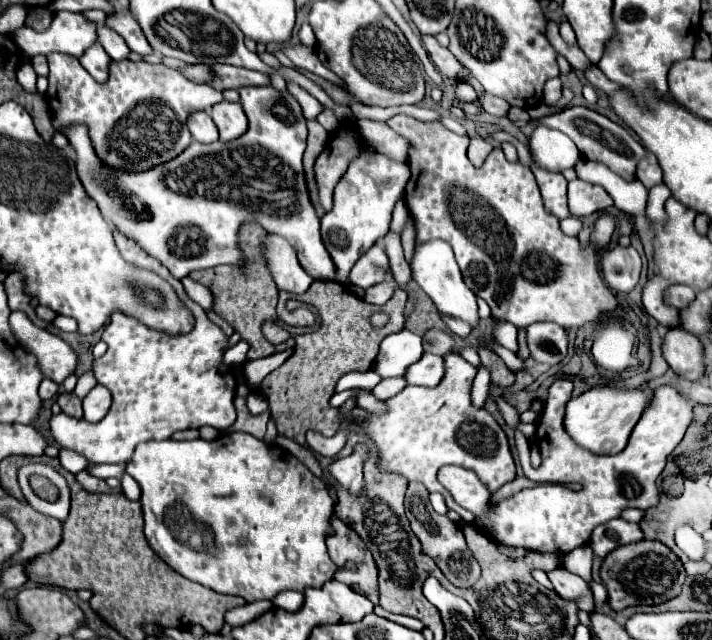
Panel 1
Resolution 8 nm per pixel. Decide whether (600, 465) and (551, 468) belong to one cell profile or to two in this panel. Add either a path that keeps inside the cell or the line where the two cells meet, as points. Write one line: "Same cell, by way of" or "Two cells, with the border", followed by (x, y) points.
Same cell, by way of (574, 459)

